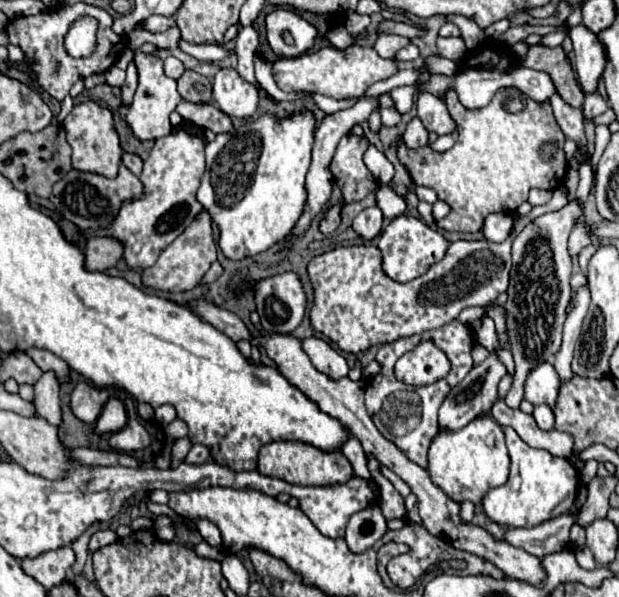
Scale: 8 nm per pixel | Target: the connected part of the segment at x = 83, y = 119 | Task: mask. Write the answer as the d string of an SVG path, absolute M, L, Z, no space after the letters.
M87 100L83 104L77 104L71 114L63 120L63 128L67 132L67 142L73 148L73 168L83 170L83 172L97 172L107 178L117 176L117 168L121 164L121 146L119 146L119 136L113 128L113 118L111 112L103 106L99 106L93 100Z

